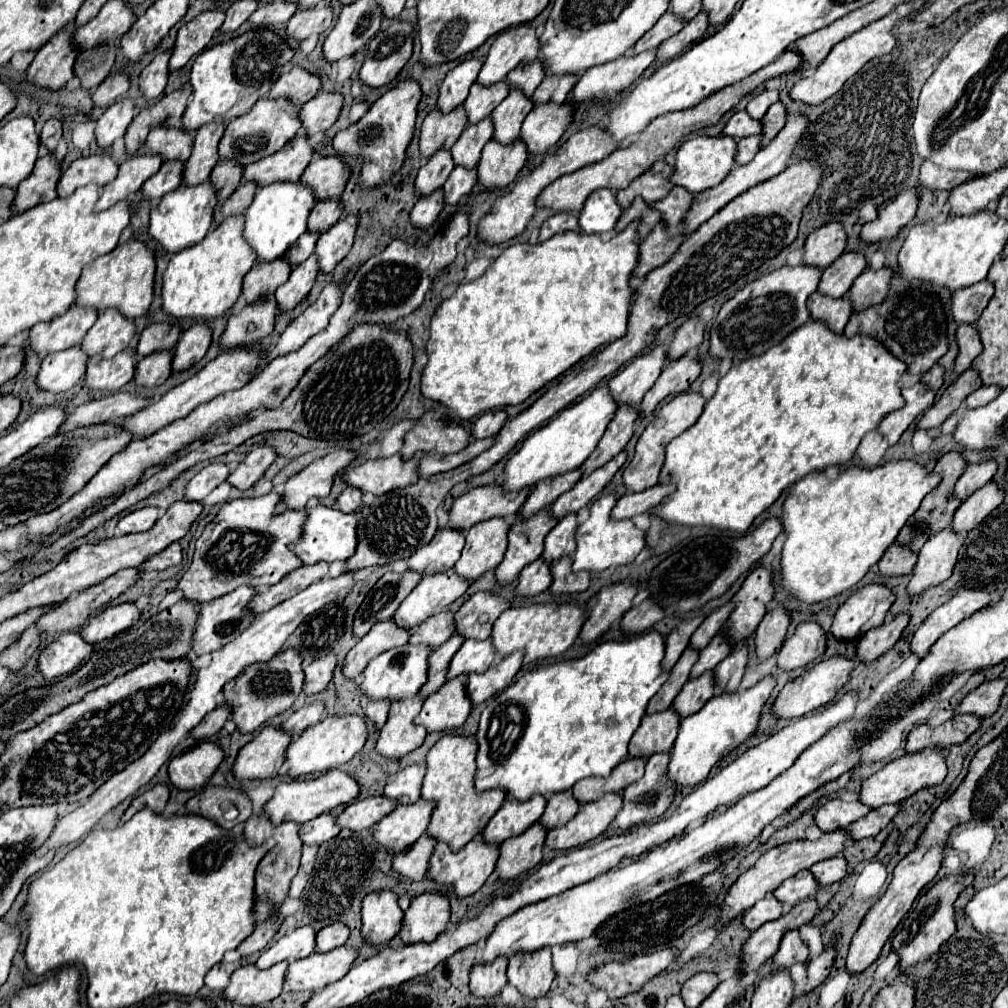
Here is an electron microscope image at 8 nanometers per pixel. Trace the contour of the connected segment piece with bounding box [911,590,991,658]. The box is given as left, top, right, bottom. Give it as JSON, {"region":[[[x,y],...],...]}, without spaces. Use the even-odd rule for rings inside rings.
{"region":[[[961,590],[961,592],[957,592],[949,602],[935,608],[925,618],[925,622],[913,634],[911,650],[919,658],[923,658],[929,652],[929,648],[937,642],[939,636],[943,636],[947,630],[957,626],[961,620],[965,620],[973,612],[985,608],[989,602],[991,602],[991,596],[985,590]]]}

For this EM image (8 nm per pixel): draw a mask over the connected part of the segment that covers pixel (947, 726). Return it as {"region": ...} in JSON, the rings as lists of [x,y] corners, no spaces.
{"region":[[[961,714],[953,716],[951,720],[943,722],[937,728],[929,728],[927,724],[915,726],[907,736],[905,752],[915,754],[925,748],[951,748],[963,744],[979,728],[979,724],[981,724],[979,718],[971,714]]]}

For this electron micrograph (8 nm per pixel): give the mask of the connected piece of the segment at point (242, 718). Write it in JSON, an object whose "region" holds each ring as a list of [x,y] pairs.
{"region":[[[287,648],[269,662],[257,662],[247,666],[235,680],[227,682],[223,688],[225,702],[233,706],[231,720],[237,722],[237,728],[241,732],[255,732],[259,726],[263,726],[269,718],[285,712],[291,708],[295,698],[299,696],[303,688],[303,668],[301,668],[301,654],[295,648]]]}

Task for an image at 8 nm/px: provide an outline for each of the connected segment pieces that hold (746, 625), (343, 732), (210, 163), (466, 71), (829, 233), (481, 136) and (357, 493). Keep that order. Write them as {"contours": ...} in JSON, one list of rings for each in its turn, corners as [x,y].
{"contours":[[[[757,566],[749,572],[749,576],[745,578],[741,590],[733,596],[735,602],[735,610],[727,622],[729,626],[729,636],[731,636],[731,644],[739,644],[743,642],[747,636],[751,636],[755,632],[755,628],[759,626],[759,622],[763,620],[765,612],[767,612],[767,604],[773,600],[773,572],[765,566]]],[[[331,714],[325,720],[309,726],[307,730],[303,730],[303,734],[293,738],[293,742],[287,748],[287,764],[291,778],[297,778],[301,774],[325,772],[349,762],[365,746],[367,734],[369,734],[367,724],[363,716],[357,714],[345,714],[345,716]]],[[[209,122],[195,132],[195,144],[189,160],[185,162],[183,182],[185,184],[199,184],[211,176],[213,166],[219,162],[217,144],[225,132],[223,122]]],[[[469,58],[447,72],[447,76],[439,88],[439,100],[437,100],[437,106],[443,112],[449,112],[455,106],[465,102],[469,88],[477,80],[481,66],[483,66],[483,58]]],[[[827,222],[825,226],[813,230],[805,242],[803,264],[813,264],[817,268],[827,268],[835,262],[847,244],[847,232],[839,222]]],[[[491,116],[483,118],[477,124],[467,124],[465,130],[461,132],[459,140],[451,148],[455,164],[459,164],[459,166],[477,166],[481,150],[491,140],[493,130],[495,128],[493,128]]],[[[347,486],[347,488],[339,494],[339,498],[335,500],[335,504],[337,504],[337,508],[343,510],[343,512],[355,512],[355,510],[359,508],[359,504],[361,504],[361,490],[355,490],[355,488]]]]}

